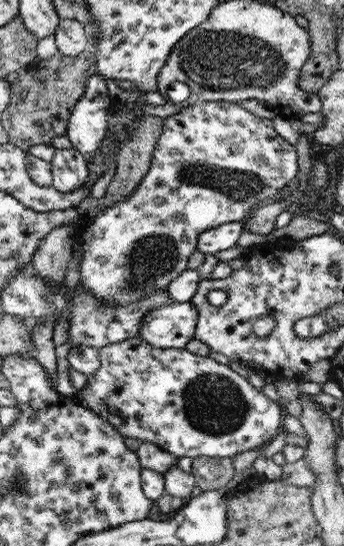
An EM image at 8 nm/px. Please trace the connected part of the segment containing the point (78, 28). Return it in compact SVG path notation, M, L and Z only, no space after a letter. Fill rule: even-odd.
M60 19L55 31L57 51L64 56L77 57L88 49L88 32L85 25L75 19Z

